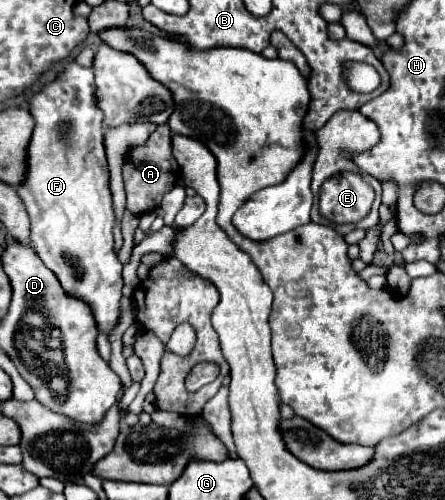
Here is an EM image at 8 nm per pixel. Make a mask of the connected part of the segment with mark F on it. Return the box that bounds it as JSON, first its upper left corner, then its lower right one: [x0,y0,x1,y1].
[18,61,122,335]

